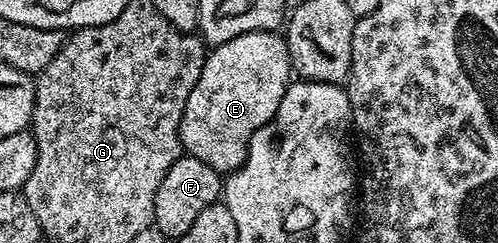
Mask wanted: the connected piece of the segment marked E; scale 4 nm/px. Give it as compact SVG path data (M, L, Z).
M254 31L241 33L241 37L233 37L233 41L214 44L207 52L207 60L201 69L201 77L197 77L197 85L193 85L193 93L189 93L189 101L185 101L185 113L179 126L182 150L205 161L205 165L217 172L238 171L247 156L247 143L253 133L275 118L277 105L281 105L281 97L285 97L292 82L291 58L287 40L282 34Z

